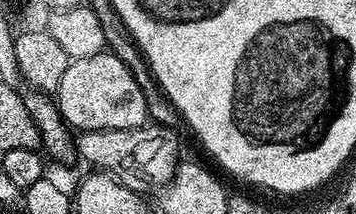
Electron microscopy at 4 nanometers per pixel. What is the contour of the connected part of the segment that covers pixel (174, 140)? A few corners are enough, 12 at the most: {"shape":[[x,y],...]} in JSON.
{"shape":[[87,129],[78,156],[134,193],[161,190],[178,170],[178,136]]}

